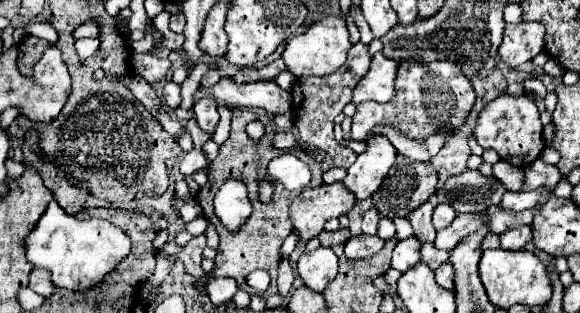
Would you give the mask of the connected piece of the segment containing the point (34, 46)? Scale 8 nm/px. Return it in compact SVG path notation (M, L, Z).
M27 37L19 45L19 61L17 61L17 65L23 71L23 75L31 75L33 65L41 59L43 51L45 51L45 41L43 39L37 39L37 37Z

